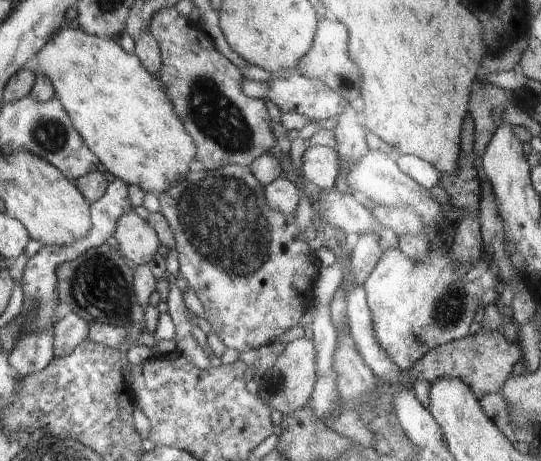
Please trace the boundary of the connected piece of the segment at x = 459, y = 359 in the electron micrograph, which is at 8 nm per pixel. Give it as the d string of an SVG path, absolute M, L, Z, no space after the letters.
M502 330L469 334L463 339L440 345L428 351L412 369L409 377L423 378L428 384L435 384L441 379L461 380L472 394L481 400L487 394L502 392L507 380L513 375L514 365L522 361L523 353L516 343L507 341Z

